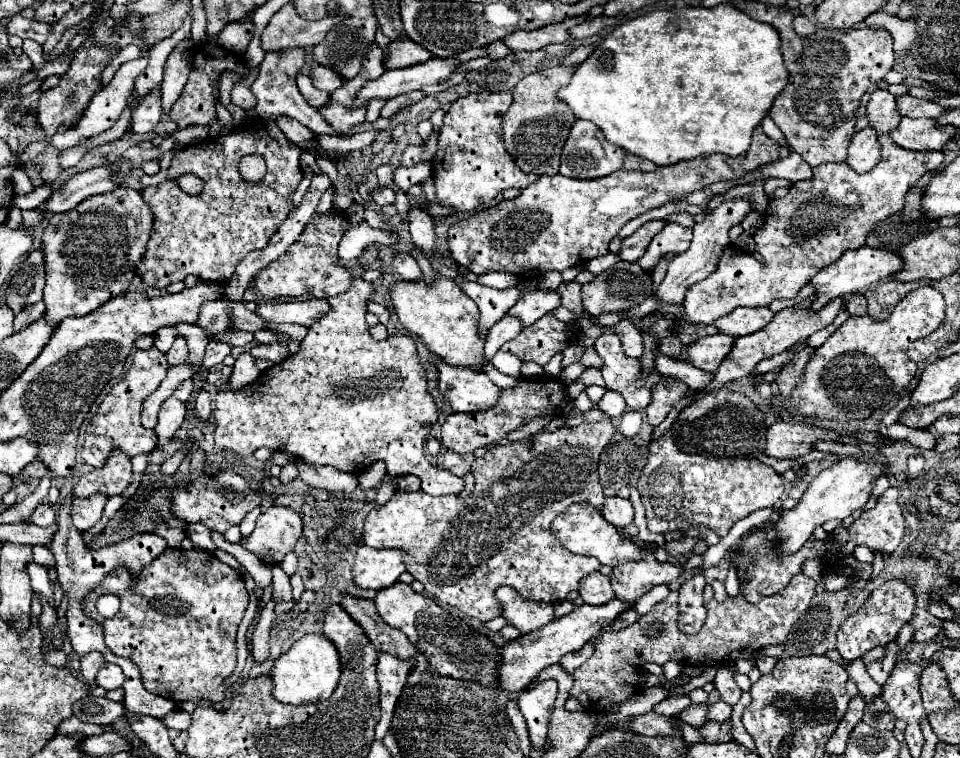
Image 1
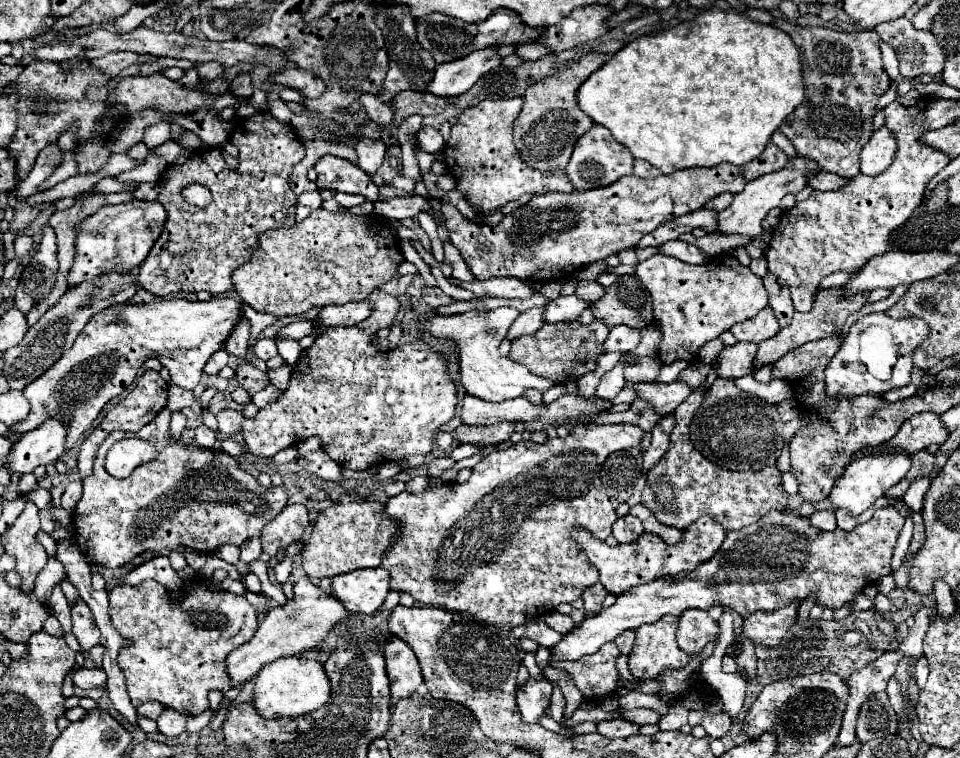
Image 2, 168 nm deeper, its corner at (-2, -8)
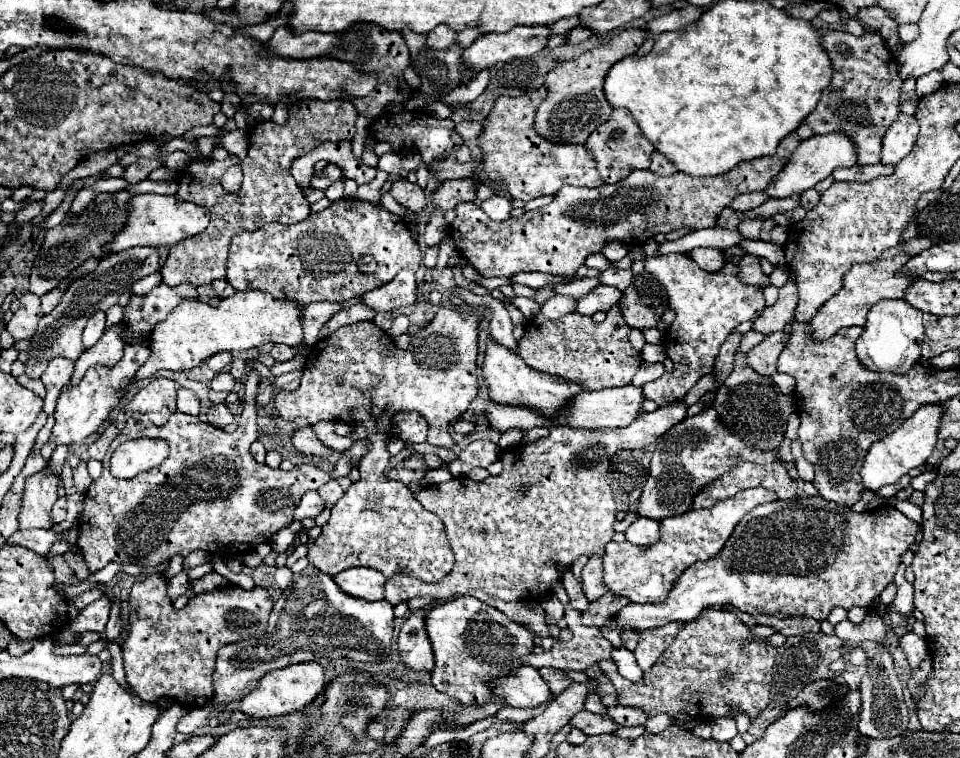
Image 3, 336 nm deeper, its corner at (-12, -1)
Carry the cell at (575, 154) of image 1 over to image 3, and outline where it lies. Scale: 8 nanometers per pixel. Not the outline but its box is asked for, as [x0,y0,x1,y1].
[586,108,656,184]

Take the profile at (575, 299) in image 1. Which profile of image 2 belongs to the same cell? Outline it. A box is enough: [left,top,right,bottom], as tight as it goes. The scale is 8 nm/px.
[576,281,604,301]

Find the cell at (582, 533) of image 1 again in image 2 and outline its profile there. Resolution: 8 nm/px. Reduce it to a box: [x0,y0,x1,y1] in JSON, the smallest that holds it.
[570,517,724,595]

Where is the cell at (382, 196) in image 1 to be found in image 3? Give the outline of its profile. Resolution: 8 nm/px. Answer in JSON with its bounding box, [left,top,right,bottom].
[432,176,482,212]

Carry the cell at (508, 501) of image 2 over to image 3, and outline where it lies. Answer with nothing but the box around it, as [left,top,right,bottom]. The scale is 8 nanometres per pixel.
[384,400,688,606]

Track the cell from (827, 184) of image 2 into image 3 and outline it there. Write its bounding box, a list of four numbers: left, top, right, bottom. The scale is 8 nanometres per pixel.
[832,164,894,182]

